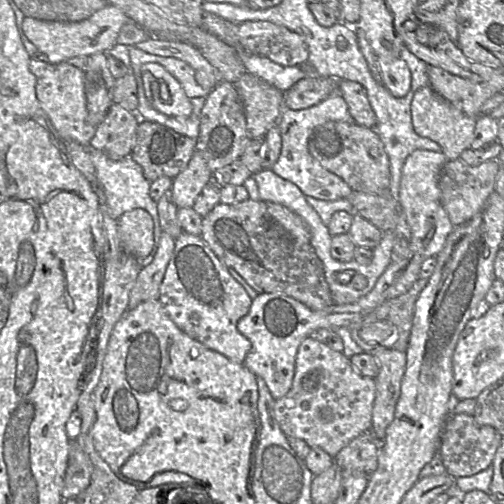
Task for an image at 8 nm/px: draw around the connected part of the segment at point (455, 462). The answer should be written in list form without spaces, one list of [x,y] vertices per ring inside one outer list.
[[[449,413],[443,425],[438,448],[446,473],[459,478],[472,476],[487,469],[492,465],[502,438],[493,427],[477,424],[473,416]]]

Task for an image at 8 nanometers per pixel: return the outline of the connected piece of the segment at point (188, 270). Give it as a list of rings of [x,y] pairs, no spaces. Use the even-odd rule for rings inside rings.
[[[183,232],[175,239],[159,300],[172,321],[191,338],[234,363],[244,363],[251,342],[238,331],[237,323],[248,313],[253,299],[200,236]]]

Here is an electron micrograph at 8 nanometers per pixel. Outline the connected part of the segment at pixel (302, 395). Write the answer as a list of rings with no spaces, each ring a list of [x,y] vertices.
[[[307,337],[297,351],[290,390],[285,396],[275,400],[274,418],[287,438],[302,439],[310,448],[319,447],[335,457],[351,440],[371,429],[375,392],[375,379],[360,374],[342,352]]]

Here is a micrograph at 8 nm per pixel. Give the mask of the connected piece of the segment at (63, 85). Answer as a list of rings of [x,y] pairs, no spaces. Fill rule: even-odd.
[[[35,58],[30,59],[29,69],[36,78],[36,96],[40,106],[60,138],[64,142],[73,141],[88,147],[98,126],[87,121],[84,72],[68,61],[53,64]]]

